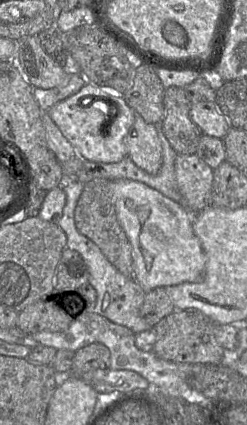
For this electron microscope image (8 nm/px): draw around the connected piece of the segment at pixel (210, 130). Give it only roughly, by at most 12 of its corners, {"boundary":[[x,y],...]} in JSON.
{"boundary":[[216,101],[193,103],[193,122],[202,134],[224,139],[231,122]]}

